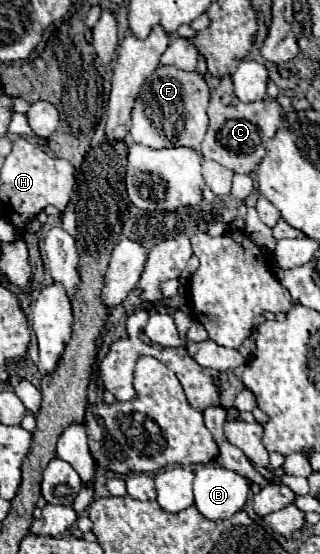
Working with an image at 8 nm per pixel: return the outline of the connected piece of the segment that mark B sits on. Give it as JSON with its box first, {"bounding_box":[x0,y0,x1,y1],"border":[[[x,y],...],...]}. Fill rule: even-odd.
{"bounding_box":[195,463,249,519],"border":[[[217,463],[195,469],[195,507],[205,519],[229,519],[243,509],[249,497],[249,481]]]}

